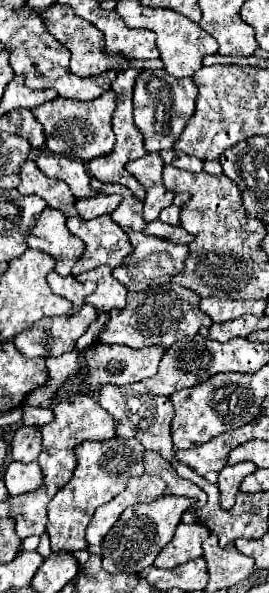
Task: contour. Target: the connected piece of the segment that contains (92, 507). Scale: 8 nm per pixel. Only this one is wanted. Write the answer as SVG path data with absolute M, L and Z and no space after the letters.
M112 438L108 442L84 442L76 450L76 470L72 480L52 498L48 506L48 536L52 542L52 550L84 550L88 546L84 532L88 522L92 520L98 506L110 502L118 496L130 478L144 474L144 446L136 440Z

